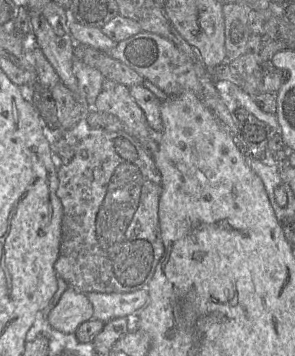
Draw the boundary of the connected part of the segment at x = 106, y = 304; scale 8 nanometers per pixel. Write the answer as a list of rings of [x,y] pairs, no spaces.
[[[140,289],[132,292],[85,293],[93,306],[93,319],[107,323],[116,318],[130,316],[143,309],[148,302],[148,292]]]

